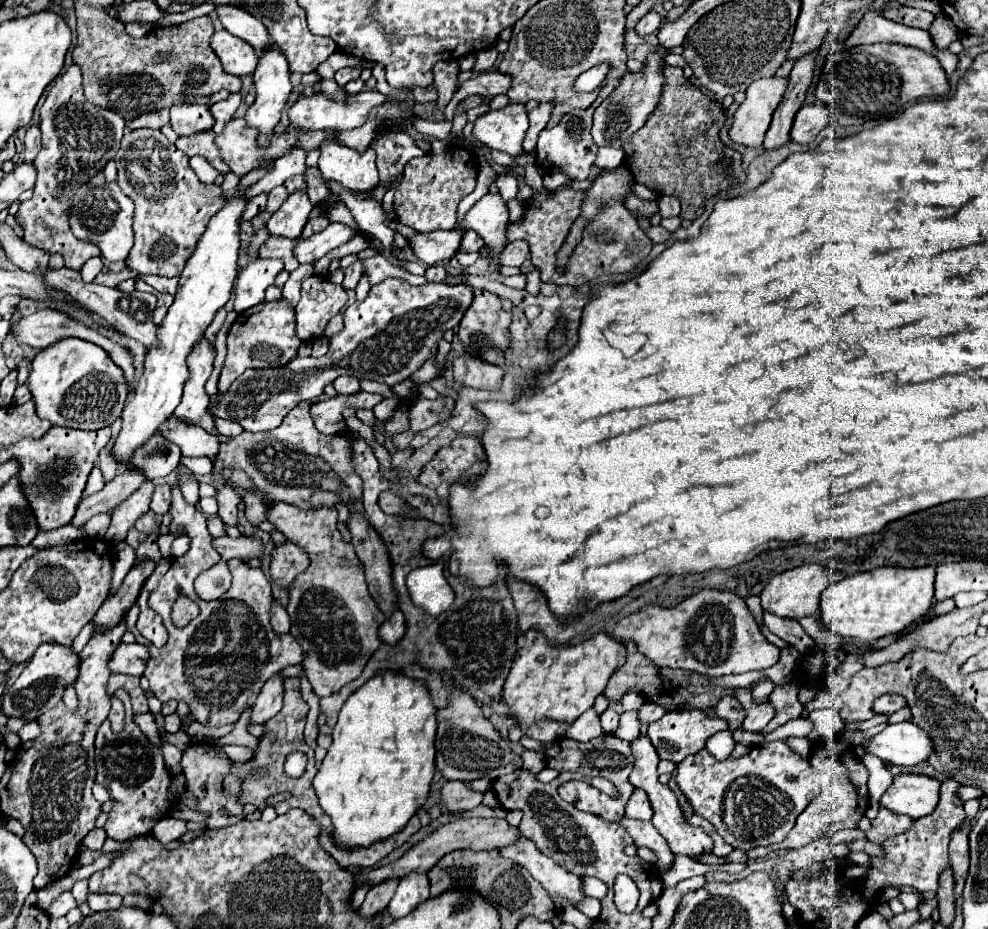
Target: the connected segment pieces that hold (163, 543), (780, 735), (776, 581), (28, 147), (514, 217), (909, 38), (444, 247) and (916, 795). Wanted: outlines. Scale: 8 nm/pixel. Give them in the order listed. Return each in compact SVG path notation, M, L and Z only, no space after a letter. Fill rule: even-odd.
M175 531L173 534L169 533L167 535L159 536L157 543L163 558L171 559L170 548L175 537L179 537L179 535L183 535L183 531Z
M799 717L795 721L789 721L785 725L781 725L779 729L775 729L773 733L765 735L763 743L769 743L769 741L777 741L777 739L785 739L785 737L807 737L813 729L813 723L805 717Z
M819 563L801 565L797 569L791 569L773 577L761 593L761 605L765 611L785 619L801 619L801 617L817 615L819 597L827 589L827 585L829 585L829 571L825 565L819 565Z
M31 125L25 135L23 161L33 161L39 151L41 151L41 131L39 131L39 125Z
M517 197L507 202L507 207L509 211L509 219L511 222L515 222L521 219L521 217L523 217L524 215L522 213L525 213L525 209L523 209L523 206L521 205Z
M865 11L859 25L851 31L851 35L843 43L846 49L855 45L867 45L867 43L899 43L899 45L911 45L917 49L923 49L927 53L937 53L931 35L923 29L913 29L907 25L899 25L895 21L885 19L883 15L875 11Z
M431 231L431 233L415 233L407 237L411 251L425 265L437 265L451 259L457 253L463 231Z
M897 775L893 785L883 793L881 805L887 809L921 819L939 803L939 781L927 775Z

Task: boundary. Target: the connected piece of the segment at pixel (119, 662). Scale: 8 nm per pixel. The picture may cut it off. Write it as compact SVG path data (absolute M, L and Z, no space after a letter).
M119 643L109 659L111 673L141 677L145 665L147 665L147 649L139 643L133 643L133 645Z

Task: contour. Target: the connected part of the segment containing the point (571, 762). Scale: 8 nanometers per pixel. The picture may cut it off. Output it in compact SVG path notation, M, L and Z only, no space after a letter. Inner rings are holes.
M601 735L601 737L595 737L587 743L579 743L573 739L559 739L559 741L547 743L545 759L547 759L547 767L557 769L559 773L561 771L579 771L579 773L589 775L589 777L599 775L599 777L611 779L615 783L615 787L619 787L619 799L615 801L619 807L617 813L623 813L623 809L633 793L633 785L629 781L629 773L633 769L633 761L635 761L633 753L631 753L631 743L627 743L615 735Z

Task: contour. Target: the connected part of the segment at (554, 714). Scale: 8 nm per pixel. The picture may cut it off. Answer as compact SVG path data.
M535 631L527 633L527 641L525 647L519 651L519 657L513 661L511 671L507 675L507 681L503 685L503 701L509 707L507 717L515 719L517 725L521 729L527 729L543 719L551 719L551 721L561 721L571 725L583 711L587 711L589 707L593 707L597 695L601 695L611 679L611 675L625 663L625 647L623 643L617 643L613 639L609 639L605 633L599 633L597 637L577 645L577 647L565 647L565 649L557 649L551 647L543 635L535 635Z

